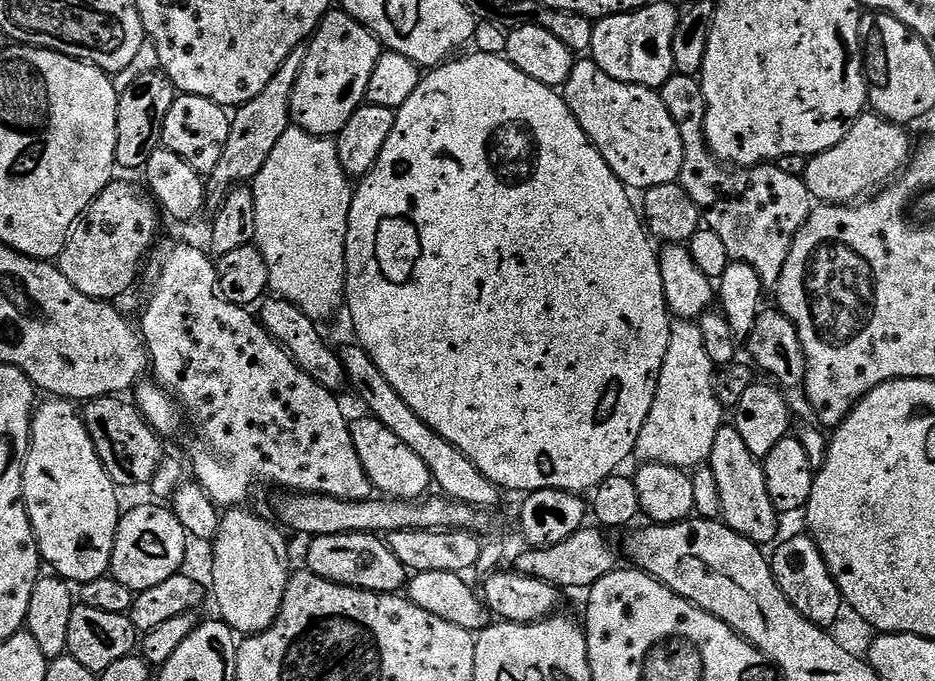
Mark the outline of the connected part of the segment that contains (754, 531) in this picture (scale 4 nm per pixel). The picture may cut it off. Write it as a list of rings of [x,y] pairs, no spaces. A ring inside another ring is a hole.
[[[725,426],[718,430],[710,467],[718,481],[718,495],[722,498],[723,523],[755,544],[775,545],[778,540],[776,535],[780,532],[781,513],[776,511],[774,502],[770,502],[763,463],[754,454],[750,454],[746,442],[742,442],[742,434],[738,434],[735,426]]]

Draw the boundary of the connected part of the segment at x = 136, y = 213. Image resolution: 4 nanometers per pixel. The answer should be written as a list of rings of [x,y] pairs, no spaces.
[[[119,182],[107,184],[102,194],[77,220],[71,236],[68,237],[68,245],[58,257],[60,273],[79,292],[86,294],[92,300],[116,302],[123,292],[130,291],[132,283],[136,280],[136,267],[143,262],[144,255],[151,250],[152,243],[156,240],[156,231],[160,228],[162,216],[153,197],[141,192],[132,184],[119,184]]]

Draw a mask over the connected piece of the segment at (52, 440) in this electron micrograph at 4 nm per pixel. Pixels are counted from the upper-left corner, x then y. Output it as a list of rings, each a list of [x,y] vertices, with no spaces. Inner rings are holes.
[[[48,398],[45,401],[44,405],[41,403],[35,409],[32,418],[32,442],[28,445],[24,467],[24,503],[28,505],[28,517],[40,547],[41,561],[47,567],[49,564],[52,567],[49,569],[61,580],[79,586],[109,575],[116,531],[122,515],[121,493],[100,460],[81,409],[63,398]]]

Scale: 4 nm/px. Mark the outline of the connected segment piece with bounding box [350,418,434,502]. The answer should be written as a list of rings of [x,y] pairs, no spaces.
[[[371,418],[351,421],[352,441],[354,450],[358,450],[358,458],[366,470],[369,481],[377,493],[393,500],[419,501],[429,495],[428,487],[433,487],[434,481],[426,462],[410,450],[391,430],[386,430],[382,422]]]

